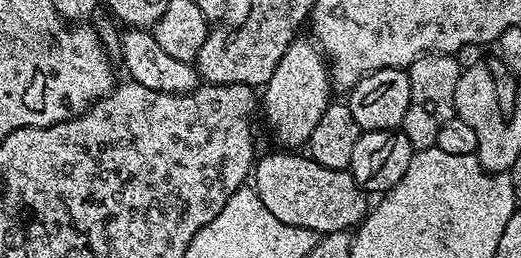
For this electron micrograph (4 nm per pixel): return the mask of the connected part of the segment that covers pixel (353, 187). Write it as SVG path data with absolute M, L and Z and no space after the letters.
M296 151L276 152L280 153L268 153L265 157L263 154L254 165L256 194L274 219L282 219L282 223L290 227L302 227L309 234L323 235L355 230L368 216L369 198L351 172L327 169Z

